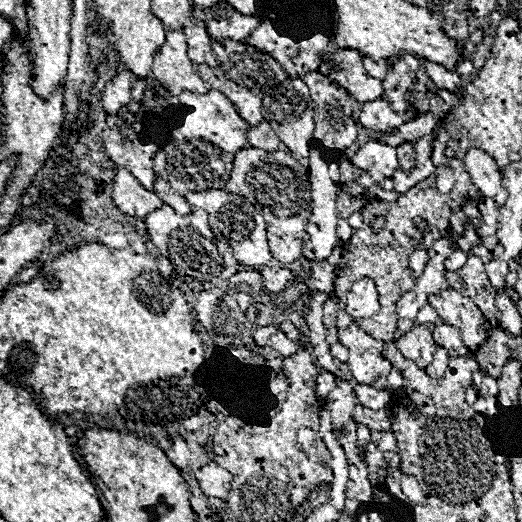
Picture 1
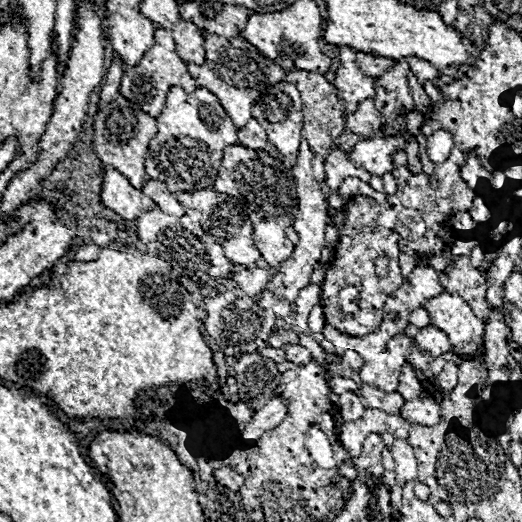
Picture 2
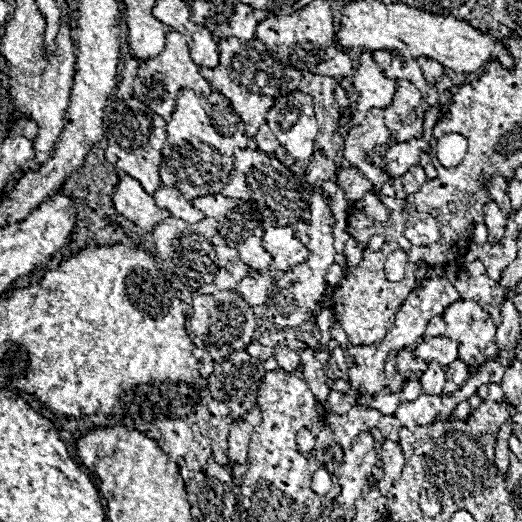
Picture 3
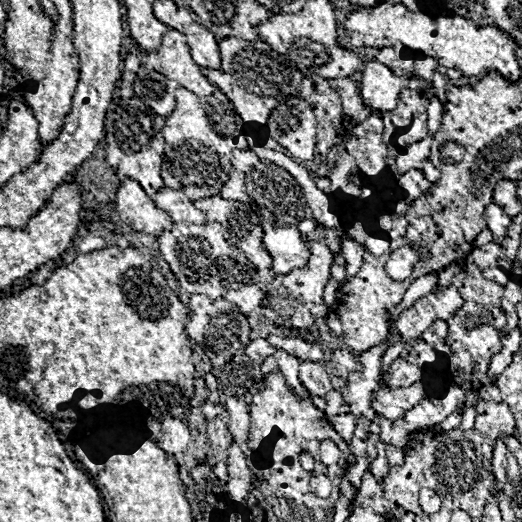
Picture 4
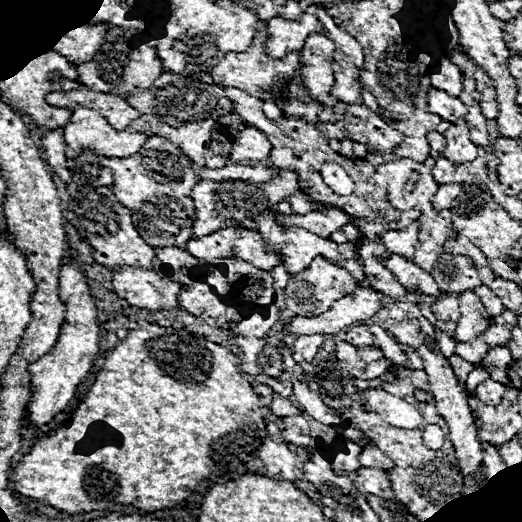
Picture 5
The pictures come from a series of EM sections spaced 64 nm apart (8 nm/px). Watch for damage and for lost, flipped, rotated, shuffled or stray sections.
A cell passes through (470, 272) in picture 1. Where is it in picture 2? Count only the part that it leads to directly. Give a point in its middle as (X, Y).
(460, 279)

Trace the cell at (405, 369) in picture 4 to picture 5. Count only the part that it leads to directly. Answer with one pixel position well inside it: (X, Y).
(445, 309)

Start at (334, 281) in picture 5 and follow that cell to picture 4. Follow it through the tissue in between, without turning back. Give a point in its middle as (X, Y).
(291, 301)

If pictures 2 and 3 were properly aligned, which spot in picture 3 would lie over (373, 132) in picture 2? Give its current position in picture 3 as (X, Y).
(385, 135)

